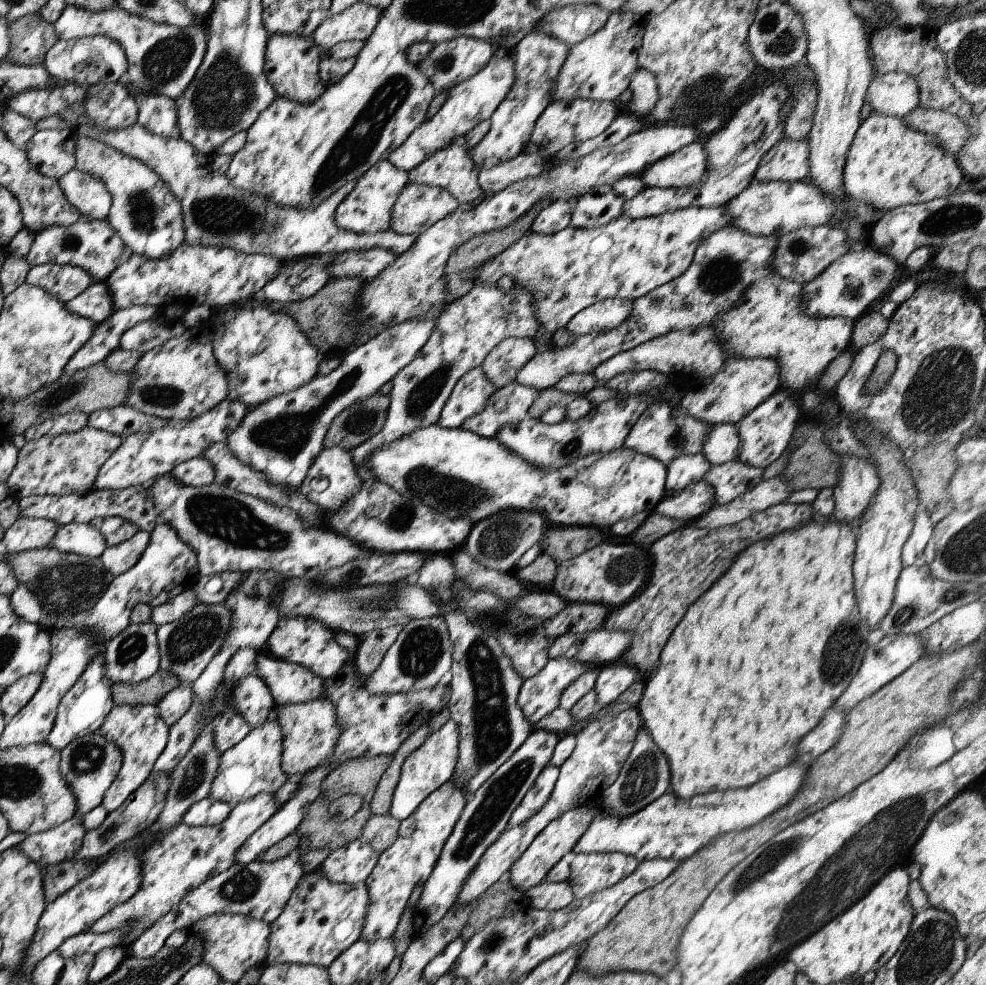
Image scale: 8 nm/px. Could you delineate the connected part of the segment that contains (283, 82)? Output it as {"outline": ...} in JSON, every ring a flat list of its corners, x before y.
{"outline":[[269,34,264,56,264,74,277,96,288,98,300,104,314,102,324,94,324,85,318,76,320,60,325,53,313,42,312,38,294,34]]}

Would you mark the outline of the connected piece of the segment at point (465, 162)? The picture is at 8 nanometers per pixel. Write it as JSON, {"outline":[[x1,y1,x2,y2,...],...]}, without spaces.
{"outline":[[458,145,434,152,410,170,408,176,411,184,444,188,459,204,473,202,484,193,478,184,478,166,468,156,467,149]]}

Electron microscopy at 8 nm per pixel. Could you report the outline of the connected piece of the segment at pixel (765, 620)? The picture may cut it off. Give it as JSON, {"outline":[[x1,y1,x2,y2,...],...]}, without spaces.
{"outline":[[814,516,808,524,804,524,798,530,789,529,770,536,768,540,760,540,732,562,730,570,726,570,726,574,722,574,722,578,714,582,714,586,706,590,706,594,702,594,702,598,698,598,698,602,690,606,682,622,676,626,676,630,668,638,659,657,658,669,645,678,645,690,636,707,642,718,642,728,648,731,658,750,666,754,668,758,670,786,672,792,681,801,686,802,694,796,714,791,745,789,767,778,774,770,780,770,782,766,788,766,790,762,793,764,798,756,796,746,800,738,820,723,826,712,835,705,842,692,848,688,862,665,866,650,869,648,868,638,871,637,866,628,866,622,862,622,860,618,854,594,853,563,856,544,856,527,848,526,844,522,836,522,833,518,816,520]]}

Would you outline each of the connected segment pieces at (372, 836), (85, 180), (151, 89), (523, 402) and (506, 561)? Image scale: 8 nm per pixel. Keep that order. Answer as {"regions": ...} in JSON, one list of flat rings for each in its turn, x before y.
{"regions":[[[392,814,373,815,362,826,362,836,359,840,372,846,376,852,382,853,388,846,394,844,399,829,400,821,392,818]],[[74,168,58,179,66,199,83,218,105,220,111,208,110,192,98,176]],[[67,5,61,18,55,23,55,30,59,39,63,40,97,35,116,40,122,46,128,60,125,75,127,90,136,90,134,94,146,94,146,96,148,94,166,96,175,103,182,98,182,94,194,80,207,52,208,36,203,24,194,23,193,27,176,27,158,23,131,14,119,5,100,12]],[[511,383,496,389,486,410,468,418,463,429,470,430,478,436,492,438,507,425,516,425,528,417,530,406,540,396,540,390,518,383]],[[500,510,498,514,484,518,473,525,463,549,480,562,486,570,502,573,515,572,517,561,534,544,539,543,547,527,547,521,539,512,532,510]]]}

